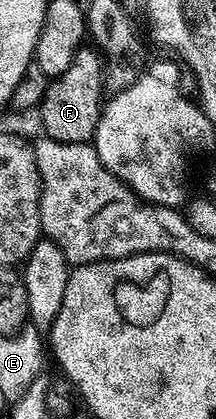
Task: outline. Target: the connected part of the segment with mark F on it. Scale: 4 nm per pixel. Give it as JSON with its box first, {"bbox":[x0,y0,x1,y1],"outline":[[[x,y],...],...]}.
{"bbox":[38,46,105,143],"outline":[[[81,46],[80,50],[74,53],[74,61],[70,61],[70,69],[55,76],[42,97],[38,116],[40,115],[40,123],[44,126],[43,134],[49,139],[63,143],[88,143],[96,134],[105,95],[102,56],[99,50],[91,46]]]}

